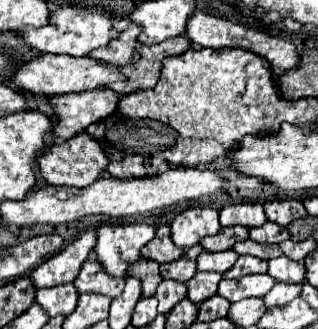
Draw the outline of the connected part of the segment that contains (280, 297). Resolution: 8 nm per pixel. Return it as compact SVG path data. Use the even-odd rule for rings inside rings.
M276 283L266 295L264 295L264 305L266 309L272 307L282 307L286 303L290 303L292 299L296 299L300 295L300 287L302 285L286 285L286 283Z

